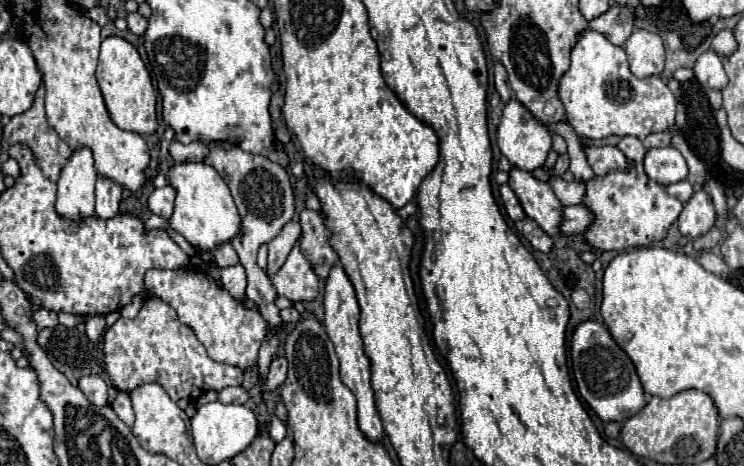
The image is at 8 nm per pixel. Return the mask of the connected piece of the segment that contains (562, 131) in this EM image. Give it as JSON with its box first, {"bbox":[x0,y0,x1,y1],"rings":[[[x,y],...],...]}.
{"bbox":[550,123,594,179],"rings":[[[558,123],[558,125],[552,125],[550,129],[554,129],[558,135],[562,135],[566,139],[566,143],[568,143],[572,175],[576,175],[576,179],[590,179],[590,177],[594,177],[594,171],[586,163],[586,155],[584,155],[582,147],[580,147],[580,139],[572,131],[572,127],[568,127],[566,123]]]}

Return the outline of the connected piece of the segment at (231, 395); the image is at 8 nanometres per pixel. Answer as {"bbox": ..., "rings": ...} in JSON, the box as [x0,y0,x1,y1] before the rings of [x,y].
{"bbox":[218,385,248,403],"rings":[[[238,385],[238,387],[226,387],[218,393],[220,403],[246,403],[248,401],[248,391]]]}

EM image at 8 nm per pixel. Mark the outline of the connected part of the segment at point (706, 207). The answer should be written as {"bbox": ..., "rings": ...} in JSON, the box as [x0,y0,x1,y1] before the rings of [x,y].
{"bbox":[678,189,716,237],"rings":[[[696,189],[690,201],[684,203],[684,209],[678,217],[678,229],[686,237],[698,237],[708,233],[714,227],[714,221],[716,211],[710,195],[704,189]]]}

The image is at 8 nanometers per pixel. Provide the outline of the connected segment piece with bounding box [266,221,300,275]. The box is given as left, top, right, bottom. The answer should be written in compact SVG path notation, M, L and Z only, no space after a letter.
M290 221L290 223L286 223L286 227L268 243L268 271L266 271L268 275L276 273L276 271L284 265L284 261L286 261L286 257L290 255L292 247L296 245L298 237L300 237L300 225L298 225L296 221Z

